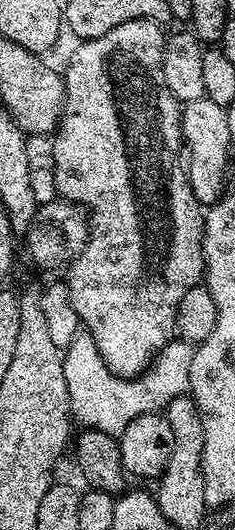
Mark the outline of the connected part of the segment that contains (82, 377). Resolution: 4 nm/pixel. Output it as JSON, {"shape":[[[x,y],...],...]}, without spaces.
{"shape":[[[80,331],[73,339],[73,343],[68,345],[63,354],[63,366],[65,367],[65,387],[69,387],[69,399],[71,400],[71,417],[76,422],[80,421],[80,426],[96,429],[97,431],[105,431],[105,435],[118,438],[119,434],[125,431],[125,427],[129,427],[129,423],[133,423],[133,419],[137,419],[137,415],[145,415],[146,413],[157,413],[166,410],[167,404],[179,395],[186,394],[190,390],[189,383],[189,367],[193,363],[193,355],[195,349],[192,342],[176,339],[168,343],[159,354],[158,360],[175,361],[175,389],[167,382],[167,377],[163,373],[151,373],[152,371],[144,371],[138,377],[130,379],[119,377],[111,370],[103,361],[103,356],[99,354],[99,348],[95,340],[91,338],[90,333]]]}

